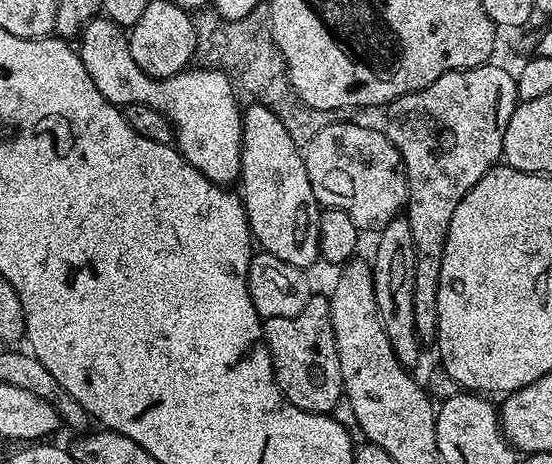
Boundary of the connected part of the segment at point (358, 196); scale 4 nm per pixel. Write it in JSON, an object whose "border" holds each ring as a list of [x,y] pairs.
{"border":[[[347,123],[328,124],[318,130],[319,132],[303,150],[306,174],[309,175],[315,200],[322,207],[339,208],[349,214],[349,218],[352,218],[359,231],[378,232],[406,205],[407,178],[403,170],[403,160],[395,144],[380,129],[369,130]]]}

